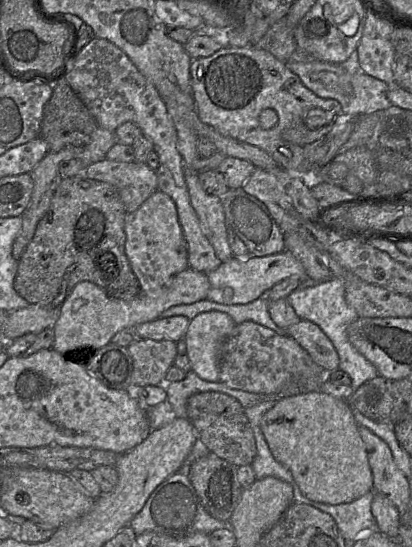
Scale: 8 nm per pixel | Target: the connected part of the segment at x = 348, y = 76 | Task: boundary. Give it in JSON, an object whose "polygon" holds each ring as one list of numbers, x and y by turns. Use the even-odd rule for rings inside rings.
{"polygon":[[356,57,339,63,319,59,287,62,287,67,294,72,302,83,317,96,337,100,347,117,356,117,387,109,392,105,387,93,390,85,365,73]]}

